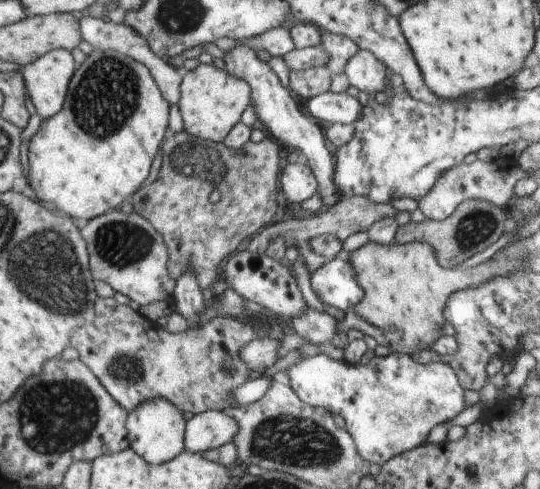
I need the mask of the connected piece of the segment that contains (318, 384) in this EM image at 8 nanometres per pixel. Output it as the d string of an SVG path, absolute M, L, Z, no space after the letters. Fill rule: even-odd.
M321 351L320 354L307 356L303 361L286 371L290 376L290 386L306 404L326 409L332 415L345 419L345 428L354 438L358 451L368 462L383 465L391 458L426 443L431 429L439 423L451 421L465 409L465 391L459 384L455 371L442 361L421 364L409 354L391 352L386 356L374 356L363 365L349 364L333 360Z

